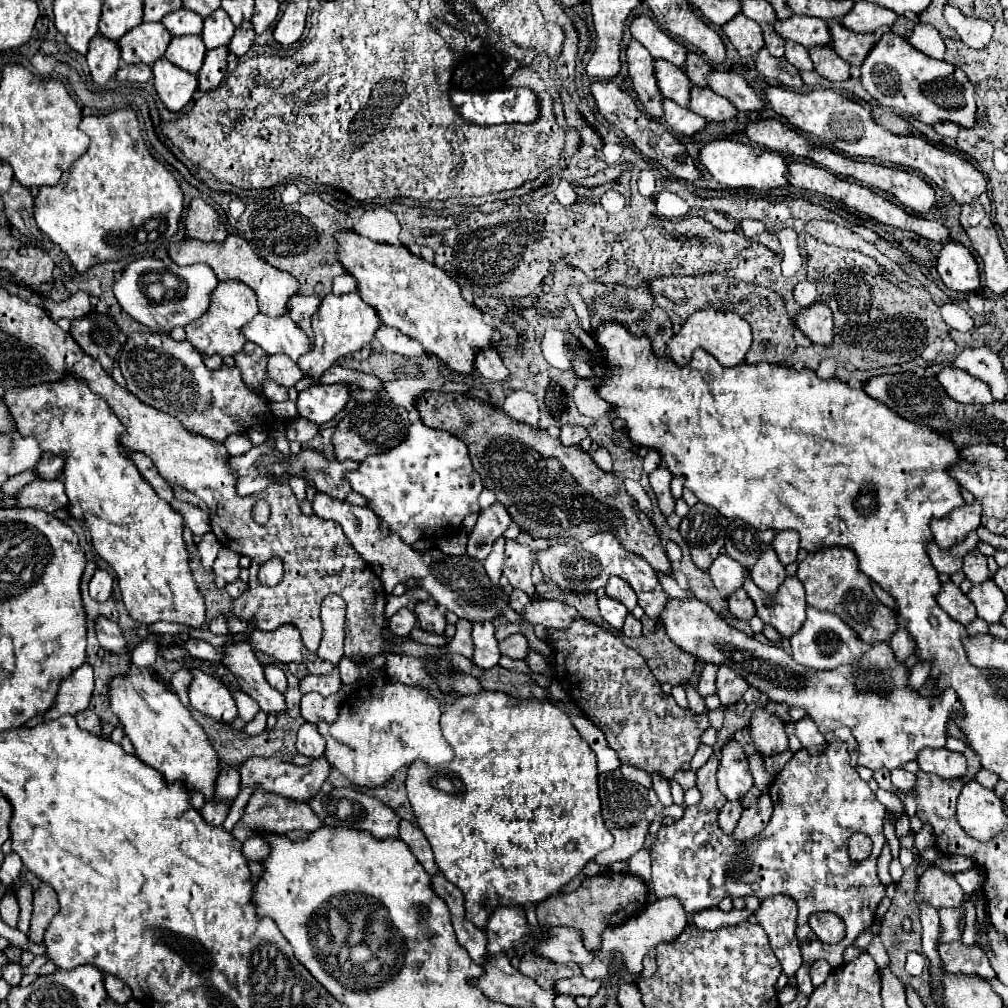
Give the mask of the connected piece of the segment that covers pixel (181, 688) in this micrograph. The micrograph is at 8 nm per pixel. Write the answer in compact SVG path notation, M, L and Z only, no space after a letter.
M182 667L170 680L170 686L177 694L182 704L189 704L188 687L192 680L189 669Z

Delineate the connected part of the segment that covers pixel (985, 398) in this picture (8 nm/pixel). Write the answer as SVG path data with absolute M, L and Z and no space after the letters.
M954 366L942 368L942 372L938 374L938 380L944 386L946 394L950 394L950 398L954 398L956 402L964 402L964 404L990 404L992 402L990 386L960 368L954 368Z

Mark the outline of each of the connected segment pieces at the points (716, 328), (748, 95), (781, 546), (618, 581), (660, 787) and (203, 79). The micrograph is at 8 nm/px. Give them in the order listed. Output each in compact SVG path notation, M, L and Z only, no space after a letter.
M710 308L710 310L698 310L686 320L682 330L676 336L672 336L672 340L668 342L668 356L678 366L686 366L690 362L694 350L704 348L722 366L732 368L732 366L738 366L744 362L744 356L750 350L750 344L752 344L752 328L744 318L740 318L736 312L720 312L720 310Z
M714 70L708 74L708 86L716 94L728 98L740 112L762 110L766 106L766 102L750 88L750 84L740 74Z
M784 530L784 532L776 534L772 546L774 546L780 562L784 566L788 566L796 560L796 554L798 554L798 548L800 548L800 538L794 530Z
M612 576L612 578L608 580L608 584L606 584L604 590L606 590L606 594L608 594L610 598L622 602L628 610L632 610L632 608L638 604L634 590L630 588L628 582L622 582L622 578L614 578L614 576Z
M652 774L652 782L654 782L654 792L658 794L660 802L664 806L672 806L672 794L670 794L670 780L668 778L660 778L660 774Z
M220 46L206 52L204 66L198 72L200 90L214 90L220 86L226 74L226 58L228 58L228 46Z

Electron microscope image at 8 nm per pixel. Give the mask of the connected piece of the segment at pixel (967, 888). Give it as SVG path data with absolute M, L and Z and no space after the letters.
M974 866L968 872L958 872L954 876L966 894L972 894L976 888L982 888L982 884L984 884L984 874L982 874L980 866Z

